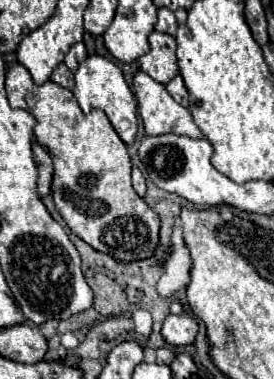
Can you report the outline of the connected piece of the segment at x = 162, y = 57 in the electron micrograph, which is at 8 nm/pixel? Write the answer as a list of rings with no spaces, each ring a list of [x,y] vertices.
[[[153,32],[149,36],[151,50],[139,58],[139,68],[147,72],[153,80],[167,84],[179,74],[177,56],[175,56],[175,38],[169,34]]]

